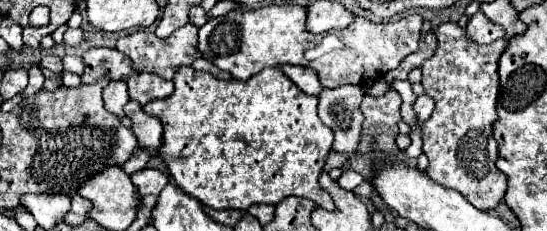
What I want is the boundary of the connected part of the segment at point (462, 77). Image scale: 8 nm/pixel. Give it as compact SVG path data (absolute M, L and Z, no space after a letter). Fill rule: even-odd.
M443 23L435 31L437 37L437 49L431 59L423 63L423 87L429 97L435 99L435 111L433 115L421 125L421 137L423 137L423 149L429 157L427 175L449 189L459 191L471 205L477 209L489 211L493 209L507 191L507 177L497 169L497 141L493 139L493 123L497 117L497 95L499 95L499 57L505 51L507 43L503 39L493 41L491 45L475 45L467 39L465 29L461 29L457 23Z

